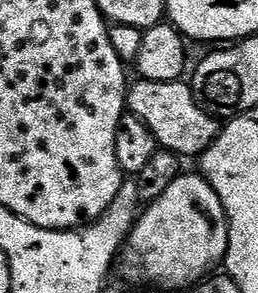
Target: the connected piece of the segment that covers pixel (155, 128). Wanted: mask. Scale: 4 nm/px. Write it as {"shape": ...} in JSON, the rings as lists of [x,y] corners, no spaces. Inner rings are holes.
{"shape":[[[139,79],[128,88],[129,115],[140,118],[156,138],[159,149],[175,152],[180,158],[194,156],[200,158],[216,142],[220,131],[219,117],[203,108],[194,89],[182,80],[172,82],[152,82]]]}

